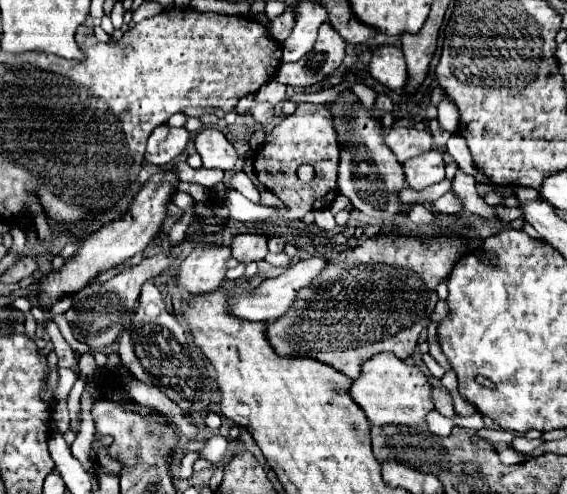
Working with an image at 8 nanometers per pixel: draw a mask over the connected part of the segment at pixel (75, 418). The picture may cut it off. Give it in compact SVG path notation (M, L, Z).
M78 379L68 395L68 411L70 411L70 427L72 429L78 429L80 423L82 423L82 403L80 403L80 397L82 397L82 391L86 387L86 381L84 379Z

